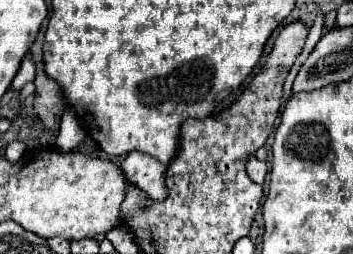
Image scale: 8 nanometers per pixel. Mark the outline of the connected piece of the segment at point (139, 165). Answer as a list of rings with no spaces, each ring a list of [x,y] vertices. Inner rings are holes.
[[[133,152],[123,160],[121,168],[125,170],[127,180],[145,190],[149,198],[157,202],[166,199],[168,191],[165,188],[165,170],[167,170],[165,164],[159,164],[157,160],[153,160],[143,152]]]

